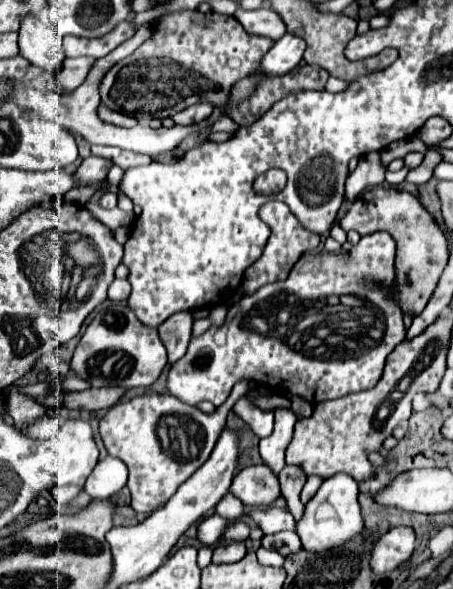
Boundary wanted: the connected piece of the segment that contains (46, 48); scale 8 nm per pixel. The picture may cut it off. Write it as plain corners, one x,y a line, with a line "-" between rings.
23,18
19,30
19,50
33,66
57,74
65,62
65,50
61,38
51,26
45,26
39,18

